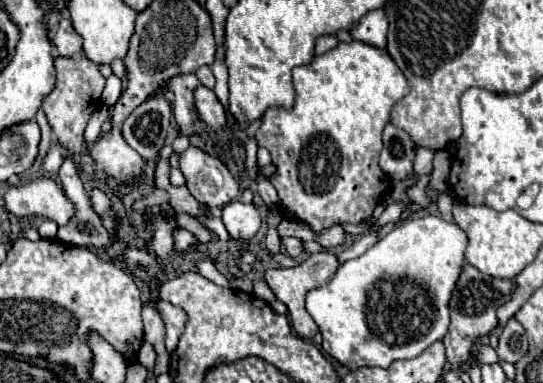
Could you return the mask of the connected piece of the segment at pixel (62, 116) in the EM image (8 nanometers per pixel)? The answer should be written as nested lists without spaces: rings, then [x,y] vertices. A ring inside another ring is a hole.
[[[56,57],[54,61],[56,65],[56,87],[54,91],[44,99],[42,109],[46,113],[46,119],[52,127],[52,131],[56,133],[58,141],[62,147],[66,147],[72,155],[80,155],[86,149],[86,141],[84,141],[84,129],[88,119],[92,117],[94,111],[98,111],[100,103],[100,95],[102,89],[106,85],[106,79],[100,75],[98,65],[92,63],[88,57]]]

